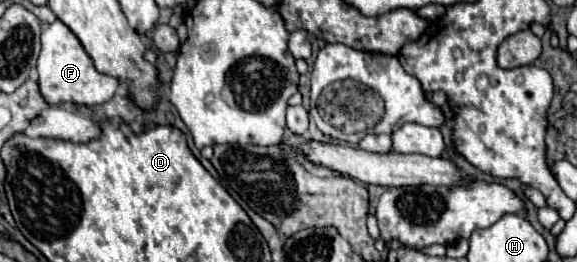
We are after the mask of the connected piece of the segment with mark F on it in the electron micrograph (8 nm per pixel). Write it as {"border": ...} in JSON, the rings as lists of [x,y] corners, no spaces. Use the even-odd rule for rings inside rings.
{"border":[[[55,19],[49,27],[41,33],[41,53],[37,59],[37,73],[39,73],[39,87],[41,95],[47,103],[57,105],[63,101],[79,103],[79,105],[99,105],[113,99],[119,79],[99,73],[93,65],[93,59],[85,53],[81,41],[75,33],[59,19]]]}

